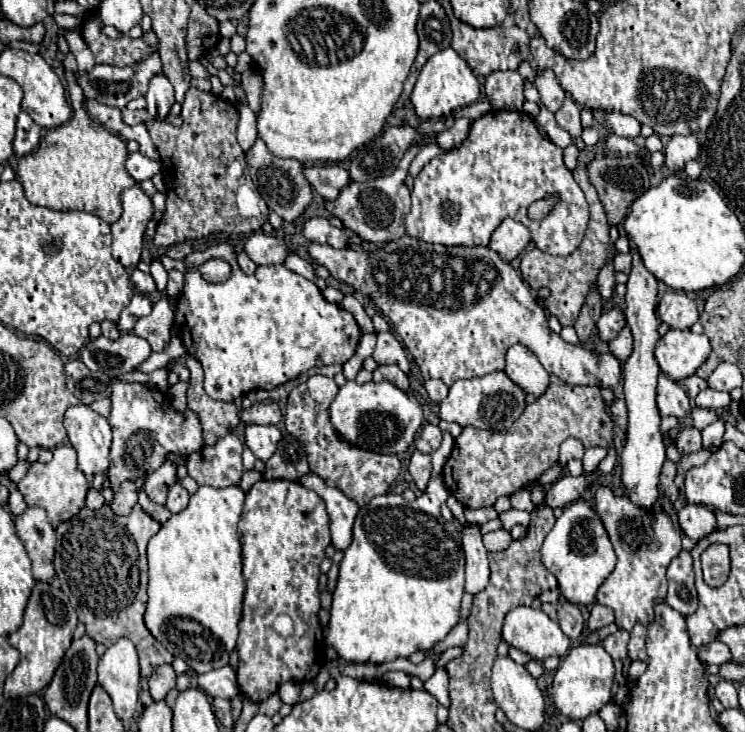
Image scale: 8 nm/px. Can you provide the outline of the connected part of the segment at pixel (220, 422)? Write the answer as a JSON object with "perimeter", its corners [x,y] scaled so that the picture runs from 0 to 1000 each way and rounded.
{"perimeter":[[[260,485],[250,488],[250,501],[255,504],[255,531],[252,531],[252,556],[263,561],[271,589],[274,605],[285,608],[295,594],[303,594],[322,578],[322,564],[314,551],[301,551],[282,545],[274,534],[274,507],[268,493]]]}

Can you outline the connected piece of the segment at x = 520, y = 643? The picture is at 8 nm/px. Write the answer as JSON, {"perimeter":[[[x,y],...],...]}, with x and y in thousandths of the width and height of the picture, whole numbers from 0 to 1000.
{"perimeter":[[[717,829],[687,832],[679,840],[674,873],[722,903],[738,895],[754,898],[765,884],[765,873],[754,865],[752,854]]]}

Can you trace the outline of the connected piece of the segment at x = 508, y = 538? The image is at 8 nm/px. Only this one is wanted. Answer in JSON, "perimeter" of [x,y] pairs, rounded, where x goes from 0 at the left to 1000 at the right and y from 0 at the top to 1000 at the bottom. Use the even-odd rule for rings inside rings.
{"perimeter":[[[668,723],[668,725],[660,725],[660,728],[652,728],[650,734],[647,734],[647,739],[650,739],[650,747],[655,750],[655,753],[660,753],[660,755],[666,755],[666,753],[677,753],[690,736],[687,736],[687,731],[685,731],[685,725],[677,725],[677,723]]]}

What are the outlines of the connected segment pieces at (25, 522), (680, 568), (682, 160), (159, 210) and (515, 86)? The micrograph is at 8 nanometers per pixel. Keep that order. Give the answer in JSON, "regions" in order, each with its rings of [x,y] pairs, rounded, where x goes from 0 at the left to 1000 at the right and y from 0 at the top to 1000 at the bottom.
{"regions":[[[[38,693],[35,701],[19,709],[21,728],[32,742],[43,766],[43,783],[51,794],[70,794],[72,788],[72,747],[75,728],[56,693]]],[[[913,753],[907,764],[897,772],[897,813],[894,824],[913,840],[926,840],[937,829],[932,805],[929,761],[923,753]]],[[[926,182],[926,184],[902,184],[894,204],[891,204],[891,212],[894,212],[894,228],[902,231],[902,234],[913,234],[918,231],[918,225],[929,217],[934,217],[940,206],[940,198],[937,198],[937,184],[934,182]]],[[[211,261],[204,268],[204,277],[207,280],[207,291],[204,295],[204,301],[212,305],[215,299],[217,298],[219,290],[221,287],[223,266],[220,264]]],[[[663,97],[652,105],[650,124],[660,138],[663,149],[690,149],[698,152],[703,141],[701,130],[701,105],[695,97]]]]}

